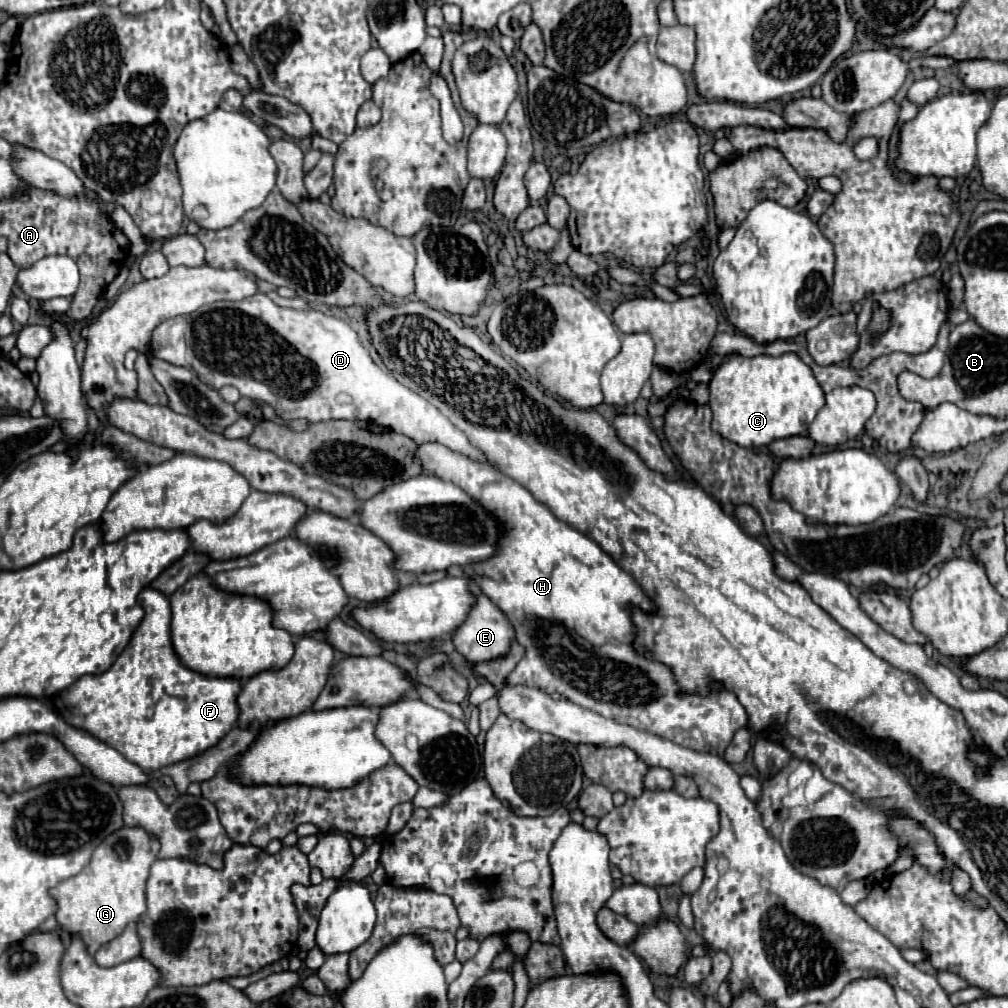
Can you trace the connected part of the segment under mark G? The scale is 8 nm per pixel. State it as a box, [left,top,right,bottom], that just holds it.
[51,826,159,954]

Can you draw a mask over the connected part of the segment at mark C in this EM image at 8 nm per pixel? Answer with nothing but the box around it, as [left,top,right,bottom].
[709,354,825,448]

